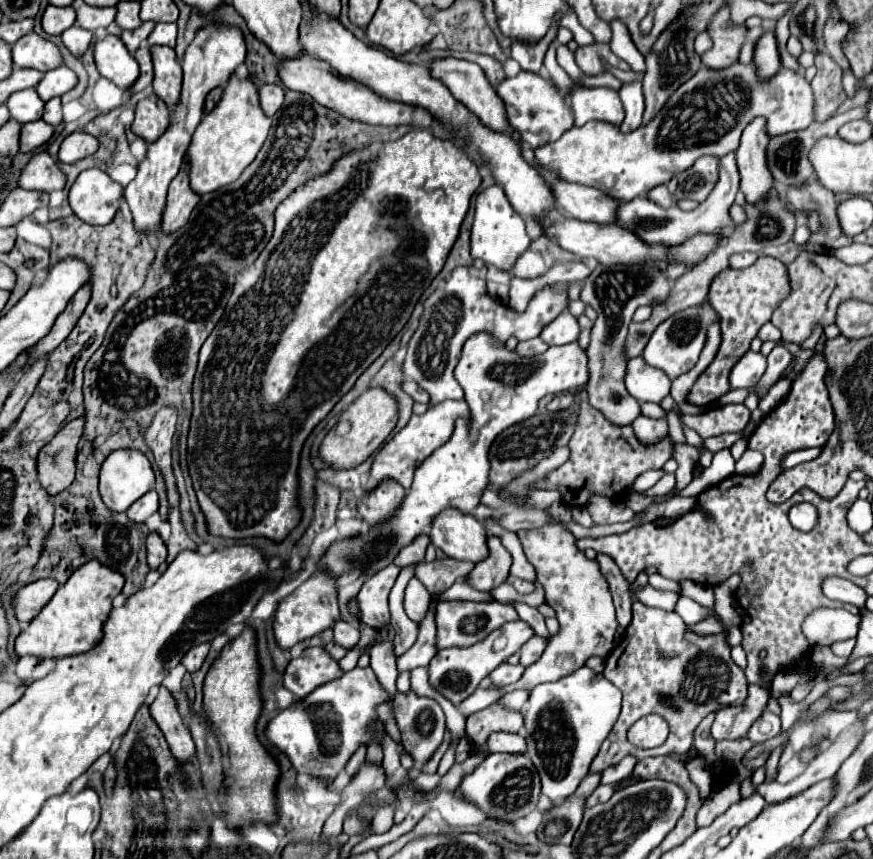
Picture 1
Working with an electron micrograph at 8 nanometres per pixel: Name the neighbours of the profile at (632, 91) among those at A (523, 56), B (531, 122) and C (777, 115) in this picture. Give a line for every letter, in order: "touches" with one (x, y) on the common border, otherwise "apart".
A: apart
B: apart
C: touches (630, 130)

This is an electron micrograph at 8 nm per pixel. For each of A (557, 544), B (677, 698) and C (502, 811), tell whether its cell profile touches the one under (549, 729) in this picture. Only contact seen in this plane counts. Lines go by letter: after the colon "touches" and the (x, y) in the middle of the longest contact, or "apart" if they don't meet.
A: touches (557, 680)
B: touches (614, 722)
C: touches (536, 771)

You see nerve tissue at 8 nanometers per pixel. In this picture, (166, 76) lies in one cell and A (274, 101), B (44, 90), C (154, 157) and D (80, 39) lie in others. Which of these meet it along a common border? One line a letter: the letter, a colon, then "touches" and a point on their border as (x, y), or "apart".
A: apart
B: apart
C: touches (181, 86)
D: apart

